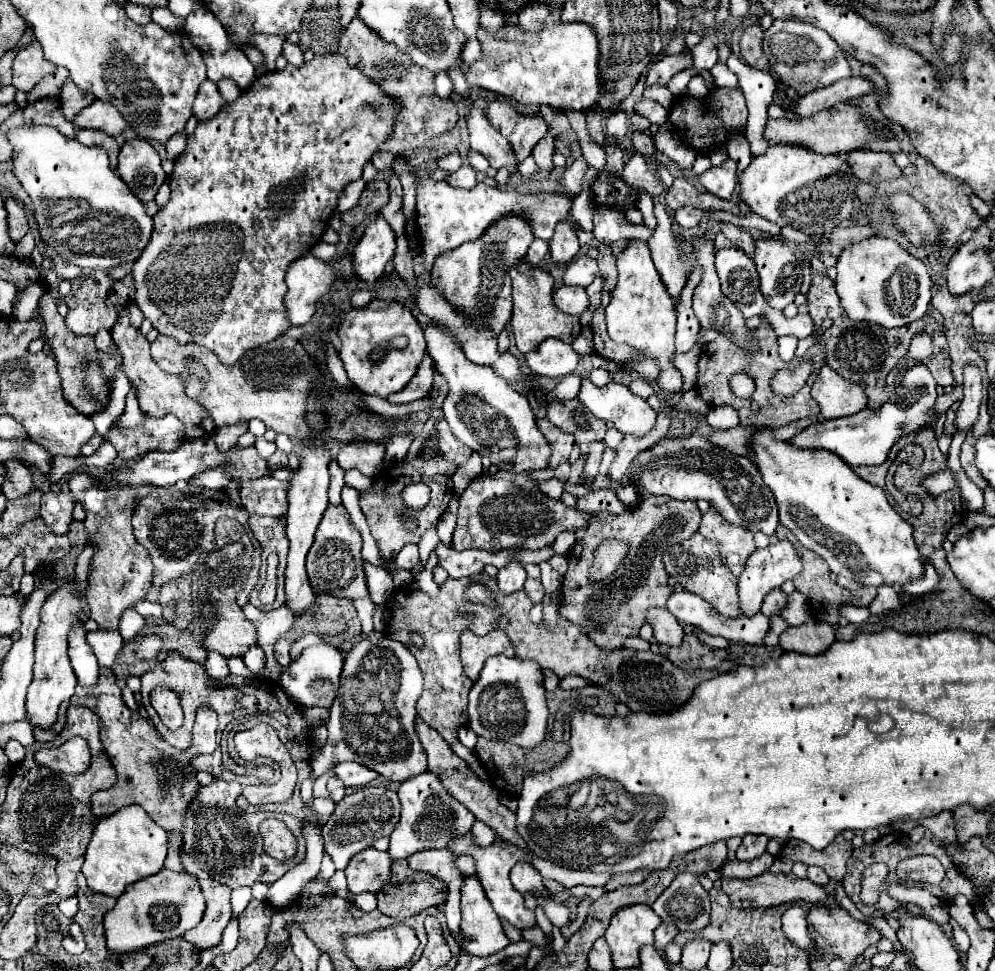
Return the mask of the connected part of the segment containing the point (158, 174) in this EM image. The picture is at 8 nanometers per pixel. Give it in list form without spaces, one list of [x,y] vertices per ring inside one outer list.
[[[139,139],[129,141],[121,147],[117,173],[133,191],[133,195],[139,197],[143,203],[153,201],[159,187],[167,179],[153,145]]]

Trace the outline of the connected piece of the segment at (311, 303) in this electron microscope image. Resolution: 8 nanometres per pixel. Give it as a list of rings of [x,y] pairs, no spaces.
[[[311,253],[293,261],[287,269],[287,293],[285,309],[293,327],[307,325],[317,309],[317,301],[323,299],[335,285],[333,267],[315,259]]]

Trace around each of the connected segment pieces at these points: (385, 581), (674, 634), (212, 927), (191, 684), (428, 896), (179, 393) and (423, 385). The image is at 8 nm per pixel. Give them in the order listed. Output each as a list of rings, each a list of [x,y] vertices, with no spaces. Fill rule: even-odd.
[[[363,561],[363,569],[367,575],[367,589],[369,595],[375,603],[385,603],[389,599],[389,595],[393,593],[395,585],[393,585],[393,575],[377,565],[371,565],[369,561]]]
[[[665,607],[649,609],[649,613],[645,613],[645,621],[653,627],[655,641],[659,645],[667,645],[667,647],[681,645],[685,631],[683,631],[681,623]]]
[[[181,851],[181,861],[185,865],[185,871],[193,873],[199,879],[199,885],[207,899],[207,909],[205,909],[201,923],[197,927],[193,927],[191,931],[187,931],[183,935],[183,939],[187,939],[195,947],[199,947],[199,951],[205,951],[205,949],[211,949],[221,943],[221,933],[233,917],[231,903],[229,903],[231,887],[221,885],[219,881],[213,881],[207,873],[199,871],[199,867],[193,863],[193,859],[187,857],[183,851]]]
[[[171,653],[159,667],[153,667],[151,671],[147,671],[147,673],[141,677],[141,681],[143,681],[143,691],[141,691],[141,695],[143,695],[143,705],[145,705],[147,713],[149,713],[149,717],[153,717],[153,723],[155,723],[157,727],[161,727],[161,721],[159,721],[157,715],[153,715],[153,707],[147,703],[147,701],[149,701],[149,693],[155,691],[155,689],[171,689],[171,691],[175,691],[177,695],[181,695],[181,699],[183,699],[185,723],[181,725],[181,729],[177,729],[177,731],[173,731],[173,733],[161,733],[163,739],[165,739],[169,745],[173,745],[175,749],[187,749],[187,747],[189,747],[195,713],[197,713],[197,709],[199,709],[201,705],[209,705],[209,707],[215,709],[219,715],[225,713],[225,711],[229,711],[229,717],[233,717],[233,711],[239,709],[237,699],[239,699],[239,695],[241,695],[241,689],[235,689],[235,687],[217,689],[217,687],[207,685],[209,679],[207,679],[207,675],[205,675],[203,665],[193,663],[193,661],[187,661],[187,659],[183,659],[181,655],[177,655],[177,653]]]
[[[405,859],[395,861],[393,867],[395,869],[403,867],[403,873],[409,879],[413,879],[413,883],[401,887],[401,891],[397,891],[397,893],[383,893],[381,891],[377,895],[377,899],[379,899],[377,909],[381,913],[385,913],[393,919],[407,919],[407,917],[413,917],[413,915],[425,911],[427,907],[445,905],[445,901],[447,901],[445,881],[441,881],[433,875],[421,873],[421,871],[411,871],[407,867]]]
[[[127,307],[121,311],[115,327],[111,329],[111,335],[113,335],[113,341],[121,349],[125,375],[137,387],[137,399],[139,399],[139,407],[141,407],[143,413],[147,413],[151,417],[165,417],[167,413],[175,415],[185,425],[185,439],[189,439],[189,441],[197,439],[197,437],[203,437],[203,435],[211,435],[215,425],[213,425],[209,413],[205,413],[205,409],[197,401],[193,401],[185,395],[185,391],[183,391],[185,385],[179,377],[165,373],[153,361],[153,357],[149,353],[149,341],[145,339],[145,335],[139,329],[131,327],[131,323],[129,323],[129,309]]]
[[[425,353],[415,377],[409,381],[409,385],[399,391],[399,393],[393,393],[393,397],[387,397],[389,403],[411,403],[415,399],[421,399],[425,395],[429,395],[429,391],[433,389],[433,381],[435,381],[435,369],[433,369],[433,359]]]

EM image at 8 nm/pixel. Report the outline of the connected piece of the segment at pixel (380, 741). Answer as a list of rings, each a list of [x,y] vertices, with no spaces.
[[[389,637],[355,643],[345,655],[341,687],[325,725],[329,739],[311,757],[313,773],[319,777],[329,769],[329,763],[357,761],[391,781],[403,783],[427,771],[427,757],[415,733],[415,703],[421,691],[421,669],[405,645]]]

